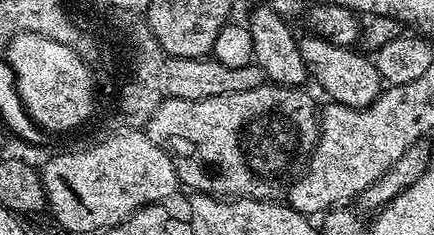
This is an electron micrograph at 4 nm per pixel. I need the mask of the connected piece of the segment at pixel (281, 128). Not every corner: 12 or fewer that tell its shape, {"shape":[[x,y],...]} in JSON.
{"shape":[[305,87],[166,98],[144,127],[194,194],[274,202],[320,139]]}

